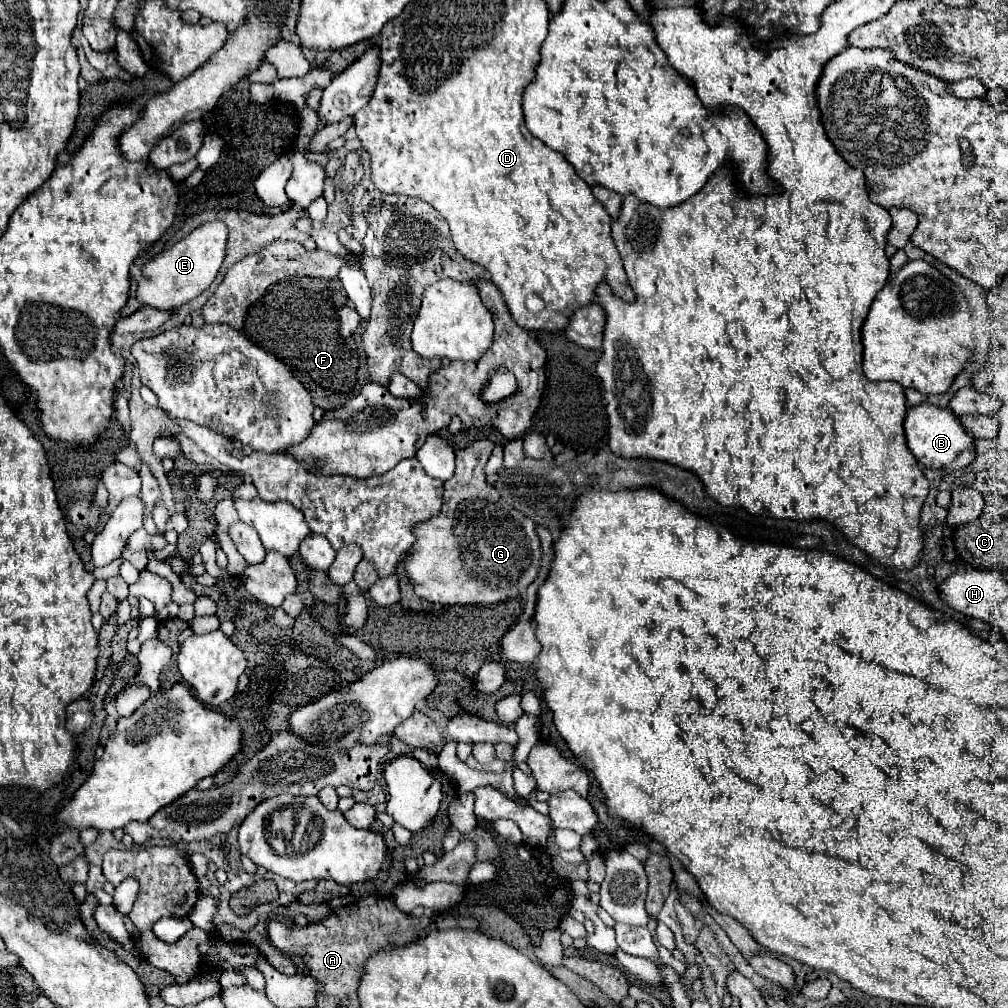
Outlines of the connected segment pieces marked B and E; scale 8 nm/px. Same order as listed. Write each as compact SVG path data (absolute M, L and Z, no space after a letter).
M928 402L912 406L904 420L904 430L906 430L908 448L916 456L918 464L926 470L928 468L948 470L948 472L960 470L960 468L966 468L976 458L974 438L966 432L962 422L948 408L938 408Z
M218 220L194 228L194 232L190 232L178 244L164 250L160 256L156 256L144 266L144 272L138 278L138 292L136 292L138 300L142 304L160 310L176 310L182 304L200 296L214 282L224 262L226 240L228 240L228 228Z

